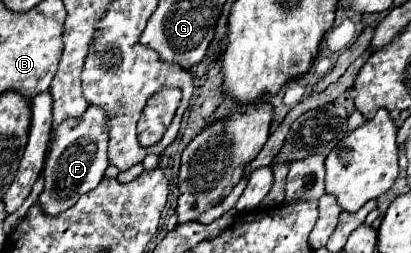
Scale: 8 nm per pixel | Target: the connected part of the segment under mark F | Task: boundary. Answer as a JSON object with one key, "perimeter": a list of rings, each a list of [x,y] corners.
{"perimeter":[[[89,105],[81,119],[69,119],[59,125],[59,135],[55,135],[55,143],[45,161],[45,189],[39,195],[39,203],[43,203],[43,211],[49,215],[57,215],[71,207],[79,195],[95,189],[103,179],[103,173],[109,165],[107,161],[107,115],[103,109]]]}

